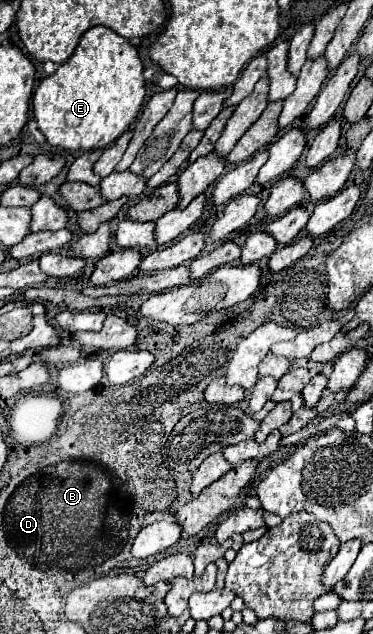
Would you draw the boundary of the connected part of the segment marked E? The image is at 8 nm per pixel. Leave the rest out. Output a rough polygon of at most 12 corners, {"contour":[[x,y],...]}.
{"contour":[[85,31],[33,91],[49,145],[109,147],[145,99],[137,49]]}

